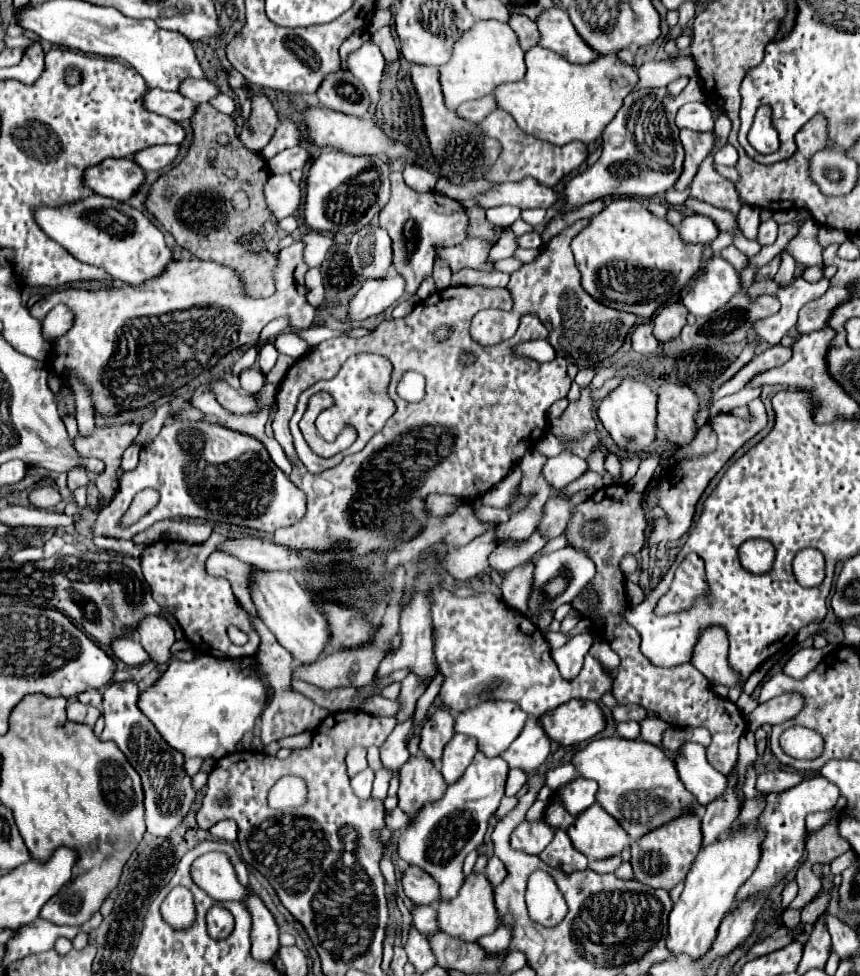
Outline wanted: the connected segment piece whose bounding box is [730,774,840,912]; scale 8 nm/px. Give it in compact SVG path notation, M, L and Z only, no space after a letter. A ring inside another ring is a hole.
M814 774L814 776L804 778L800 786L794 786L780 794L770 794L766 798L766 806L756 820L756 828L764 828L764 840L760 846L760 862L754 874L738 890L736 902L732 904L730 912L738 908L744 900L760 896L768 888L774 888L798 864L806 846L806 816L820 810L832 810L838 796L840 792L830 780L826 780L822 774Z

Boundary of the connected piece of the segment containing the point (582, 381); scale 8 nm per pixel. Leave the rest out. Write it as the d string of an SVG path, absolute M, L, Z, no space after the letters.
M595 367L581 368L574 379L575 382L580 387L588 386L597 373L597 369L594 370L594 368Z

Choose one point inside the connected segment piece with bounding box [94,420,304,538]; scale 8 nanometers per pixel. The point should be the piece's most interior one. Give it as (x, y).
(221, 475)

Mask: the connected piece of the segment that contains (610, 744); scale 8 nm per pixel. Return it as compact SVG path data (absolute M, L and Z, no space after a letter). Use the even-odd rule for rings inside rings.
M618 736L592 740L584 750L572 756L572 766L582 778L598 782L596 802L618 820L618 824L628 832L630 842L686 810L700 812L694 796L690 796L690 792L680 782L674 762L660 746L650 742L626 740Z

